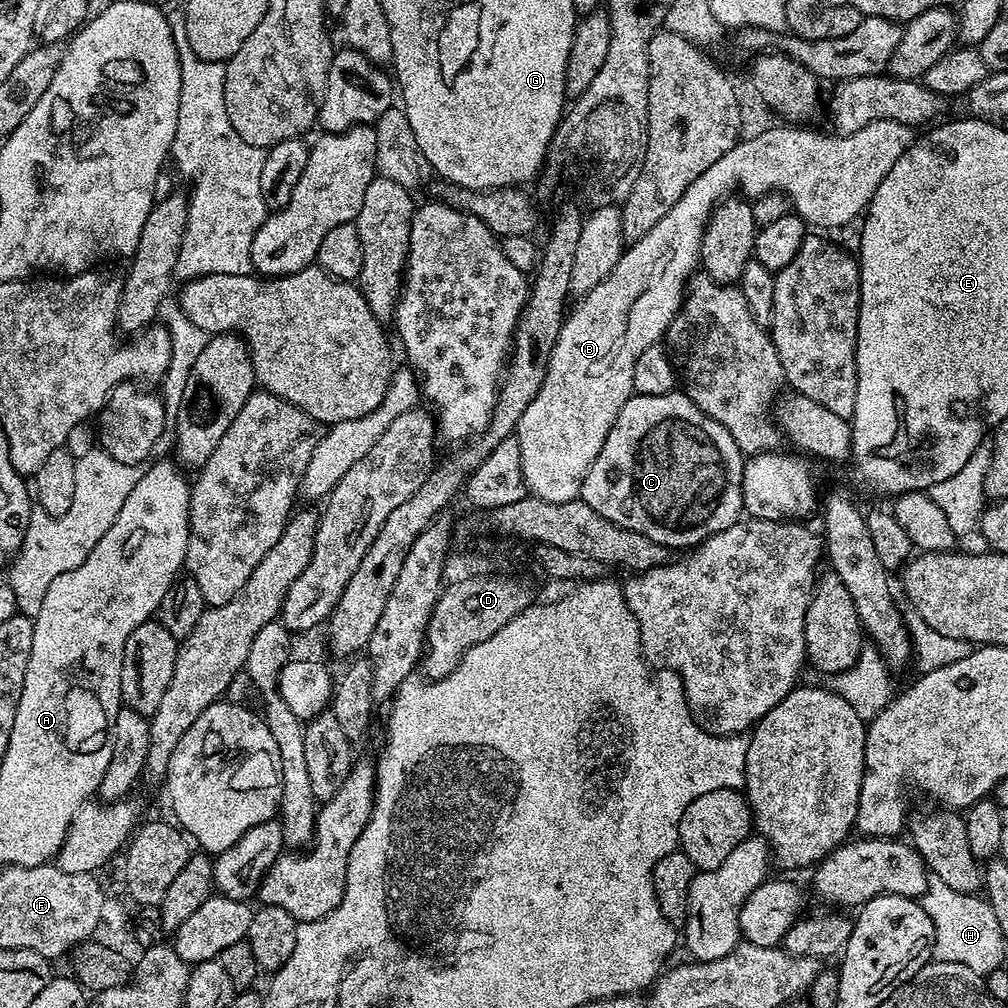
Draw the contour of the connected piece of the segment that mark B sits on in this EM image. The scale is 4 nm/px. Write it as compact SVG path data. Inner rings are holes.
M889 120L870 122L870 126L866 126L849 136L839 134L823 136L820 132L810 132L806 129L809 127L806 126L784 127L788 128L768 128L765 132L750 137L749 140L747 138L741 139L730 150L726 150L726 154L722 154L722 158L718 158L718 162L714 162L714 166L710 166L710 170L702 170L702 174L698 174L698 178L694 178L694 182L690 182L690 186L686 186L686 194L682 194L682 198L678 198L678 202L674 202L674 206L670 206L670 210L666 210L666 215L660 221L654 222L652 229L647 234L642 234L642 238L631 241L625 247L624 252L618 258L618 266L614 266L611 274L601 284L594 286L588 293L585 293L581 299L584 301L573 312L571 309L567 313L564 323L560 326L556 345L552 347L552 356L548 359L548 369L546 370L546 378L542 382L542 390L538 390L534 402L530 402L530 406L526 406L526 414L522 414L514 433L518 438L518 446L522 450L522 458L520 459L522 474L531 495L542 498L546 502L570 502L579 497L586 474L590 474L590 466L594 466L594 458L598 458L598 454L606 442L606 434L610 434L610 426L614 426L614 418L618 418L618 410L622 410L622 406L626 406L626 402L634 394L635 362L647 347L661 343L662 337L667 333L673 318L678 314L680 305L684 302L688 282L692 279L700 263L700 248L704 237L704 228L708 225L712 213L716 211L716 208L723 200L729 199L736 193L744 198L757 198L768 193L780 193L788 201L791 211L795 215L801 216L805 224L813 229L840 228L843 224L850 223L856 215L857 219L867 209L868 203L874 198L874 190L878 190L878 186L882 186L882 178L886 178L886 174L890 174L890 166L894 166L894 162L898 162L898 158L902 158L902 154L911 146L914 139L913 125L890 122Z

